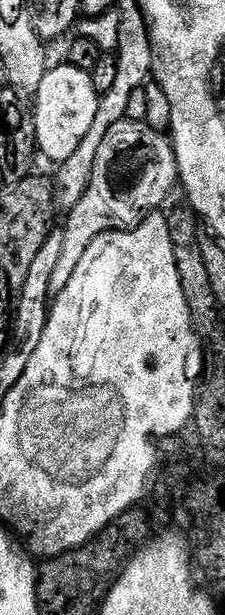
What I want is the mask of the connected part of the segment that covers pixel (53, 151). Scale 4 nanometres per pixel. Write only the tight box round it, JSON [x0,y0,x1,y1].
[31,65,101,164]

